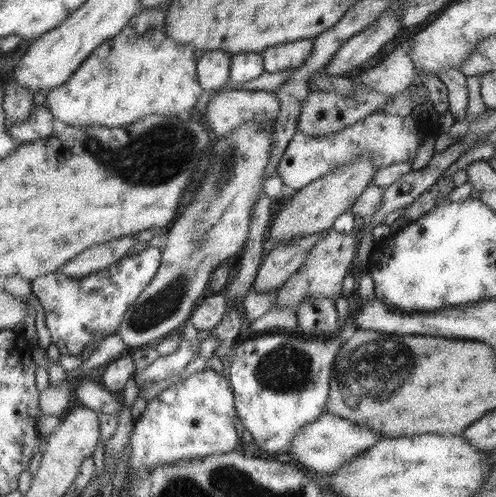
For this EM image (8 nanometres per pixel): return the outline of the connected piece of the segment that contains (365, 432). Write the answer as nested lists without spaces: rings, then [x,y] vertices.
[[[324,412],[315,421],[300,428],[300,432],[290,442],[289,452],[292,452],[292,458],[300,464],[300,468],[304,466],[306,470],[320,472],[320,474],[326,472],[326,476],[328,476],[336,474],[340,468],[344,468],[346,462],[368,452],[370,447],[378,444],[382,438],[386,437],[374,433],[370,427],[358,427],[340,416]]]

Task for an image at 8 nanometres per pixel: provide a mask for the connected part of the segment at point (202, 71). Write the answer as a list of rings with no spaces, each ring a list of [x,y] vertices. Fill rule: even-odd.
[[[223,50],[206,51],[197,61],[196,74],[198,83],[209,94],[212,90],[223,89],[229,83],[229,66],[231,63],[229,52]]]

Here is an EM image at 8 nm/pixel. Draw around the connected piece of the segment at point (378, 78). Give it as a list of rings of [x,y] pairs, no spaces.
[[[410,41],[396,47],[377,66],[362,72],[358,77],[360,85],[392,98],[408,90],[418,81],[414,63],[409,58]]]

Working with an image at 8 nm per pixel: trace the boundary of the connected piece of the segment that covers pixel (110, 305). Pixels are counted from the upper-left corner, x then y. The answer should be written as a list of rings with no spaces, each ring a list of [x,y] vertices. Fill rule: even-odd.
[[[147,247],[141,252],[125,255],[116,264],[99,270],[89,276],[75,279],[59,270],[32,280],[31,294],[44,308],[46,326],[50,330],[51,342],[59,348],[59,353],[78,356],[95,341],[117,332],[126,311],[152,282],[161,263],[161,248]]]

